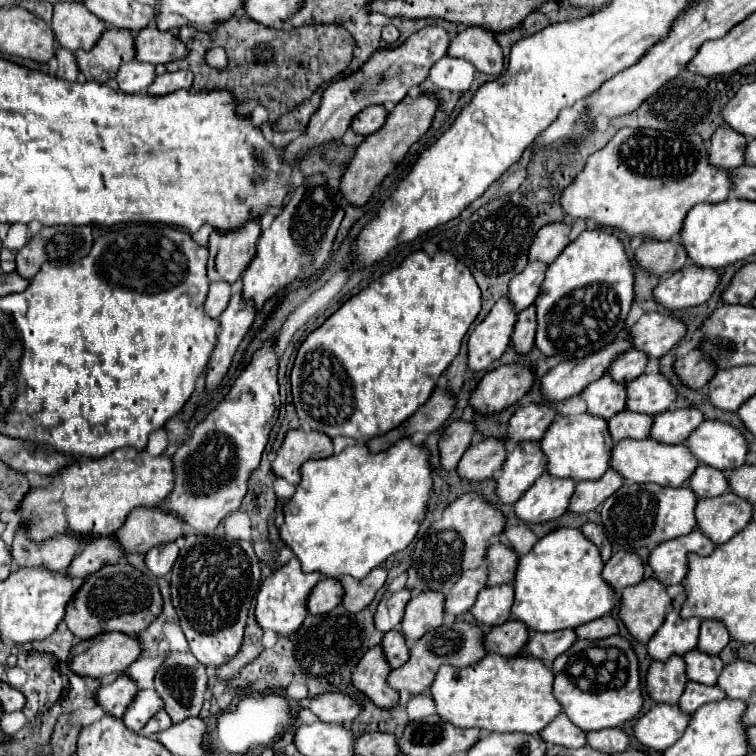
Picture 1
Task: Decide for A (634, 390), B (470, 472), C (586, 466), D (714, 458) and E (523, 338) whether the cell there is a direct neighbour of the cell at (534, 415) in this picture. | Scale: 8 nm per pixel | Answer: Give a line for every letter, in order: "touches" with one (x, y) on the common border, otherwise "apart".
A: apart
B: touches (505, 444)
C: touches (548, 427)
D: apart
E: apart

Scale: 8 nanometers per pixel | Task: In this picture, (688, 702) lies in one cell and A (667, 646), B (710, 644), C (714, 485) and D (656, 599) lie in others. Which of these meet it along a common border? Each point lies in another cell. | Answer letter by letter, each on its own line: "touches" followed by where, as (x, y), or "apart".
A: apart
B: apart
C: apart
D: apart

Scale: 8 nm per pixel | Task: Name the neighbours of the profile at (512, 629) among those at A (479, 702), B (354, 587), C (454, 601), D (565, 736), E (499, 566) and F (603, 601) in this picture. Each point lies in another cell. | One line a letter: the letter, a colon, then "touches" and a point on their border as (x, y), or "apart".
A: touches (504, 655)
B: apart
C: apart
D: apart
E: apart
F: touches (523, 623)

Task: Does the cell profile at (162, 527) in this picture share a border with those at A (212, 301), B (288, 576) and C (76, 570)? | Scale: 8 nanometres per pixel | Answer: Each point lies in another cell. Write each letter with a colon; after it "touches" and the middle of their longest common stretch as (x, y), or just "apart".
A: apart
B: apart
C: touches (120, 544)

